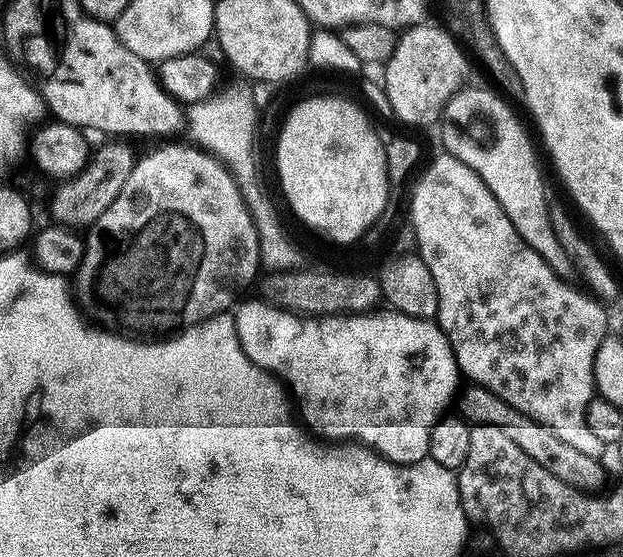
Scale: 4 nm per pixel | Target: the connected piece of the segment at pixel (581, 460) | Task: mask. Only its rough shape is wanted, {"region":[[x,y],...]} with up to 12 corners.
{"region":[[468,385],[459,418],[500,427],[522,453],[572,487],[603,477],[597,456],[554,429]]}

